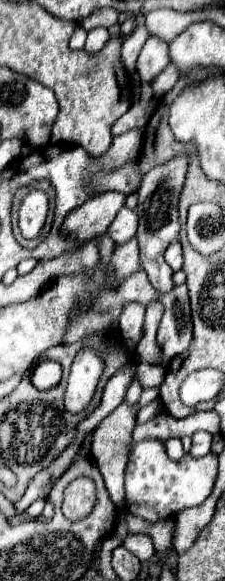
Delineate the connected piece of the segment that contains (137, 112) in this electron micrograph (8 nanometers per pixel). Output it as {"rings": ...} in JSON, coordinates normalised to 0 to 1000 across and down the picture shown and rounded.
{"rings":[[[676,141],[627,145],[627,172],[582,181],[573,191],[529,203],[493,220],[493,231],[524,234],[573,222],[640,222],[653,217],[667,198],[653,186],[667,172],[684,167]]]}

